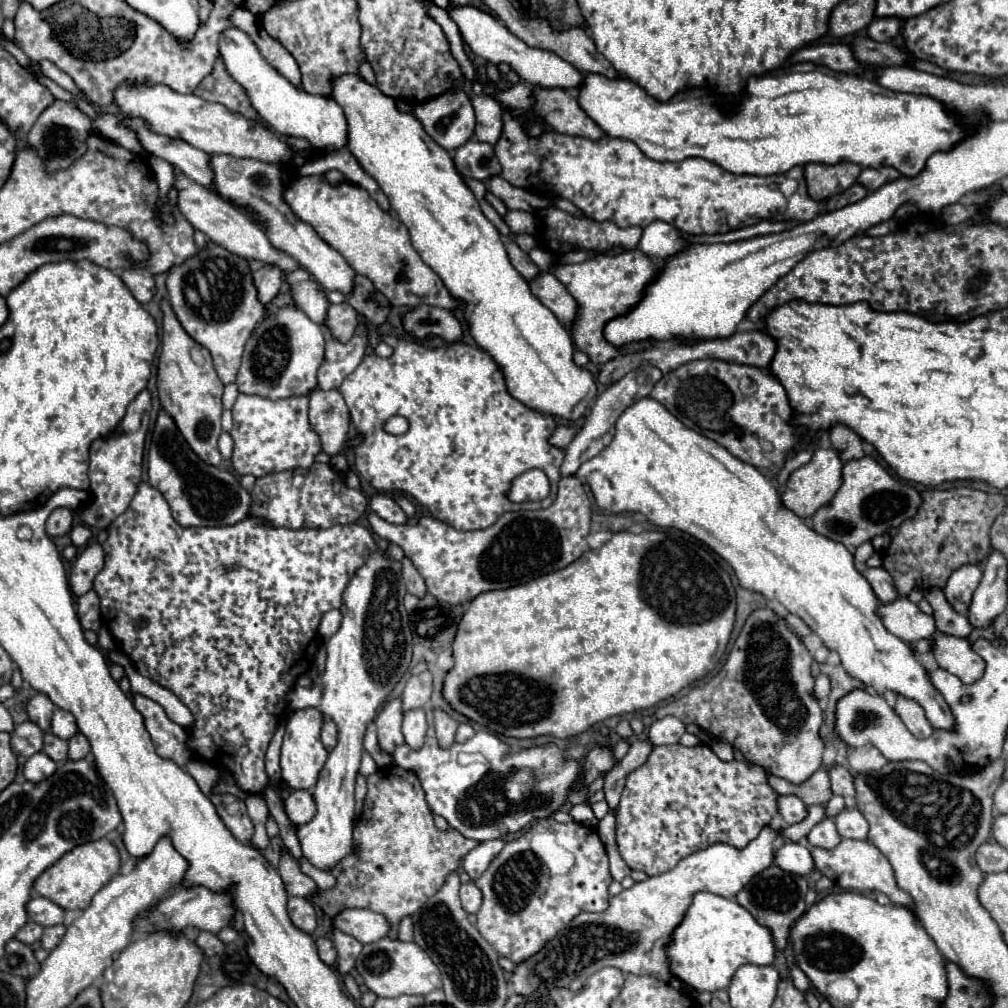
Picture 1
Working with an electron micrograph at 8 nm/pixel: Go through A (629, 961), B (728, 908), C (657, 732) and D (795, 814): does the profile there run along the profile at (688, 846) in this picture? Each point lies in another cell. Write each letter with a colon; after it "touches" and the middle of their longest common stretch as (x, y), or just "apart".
A: touches (710, 845)
B: apart
C: touches (661, 744)
D: touches (777, 805)

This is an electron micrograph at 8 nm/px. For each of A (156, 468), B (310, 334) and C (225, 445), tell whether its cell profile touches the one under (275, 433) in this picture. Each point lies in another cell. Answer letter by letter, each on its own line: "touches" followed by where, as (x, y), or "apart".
A: touches (234, 472)
B: touches (273, 400)
C: touches (233, 445)

